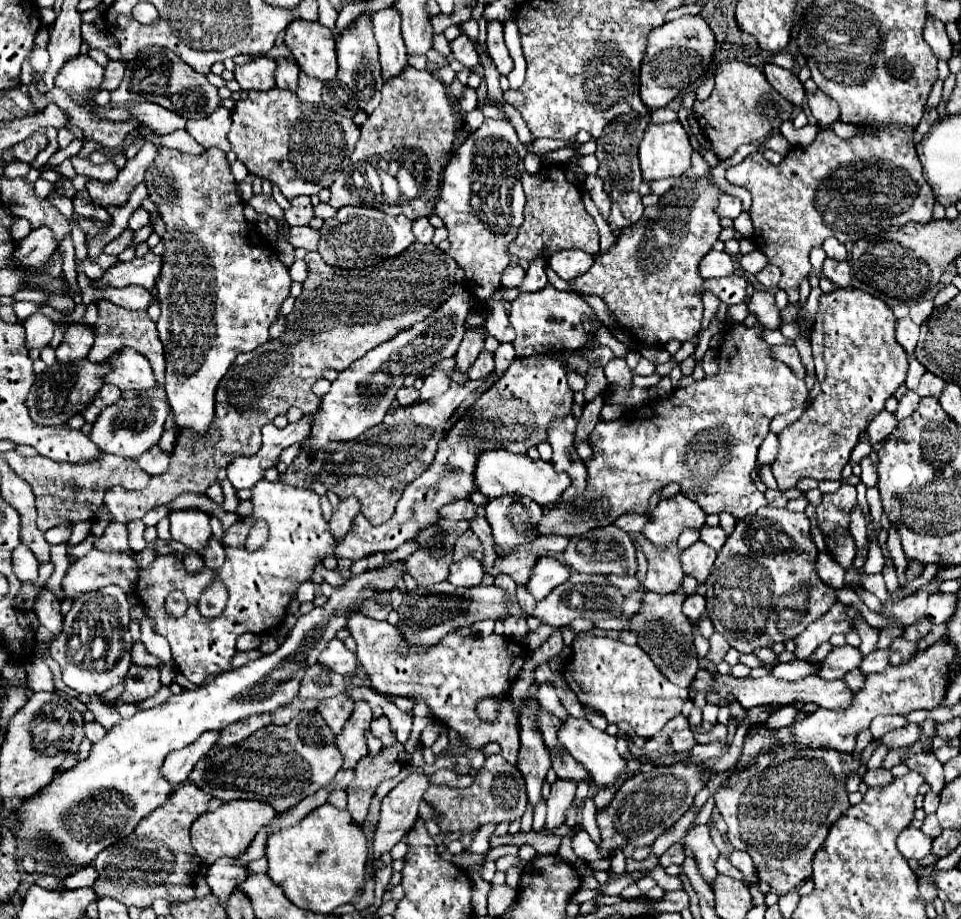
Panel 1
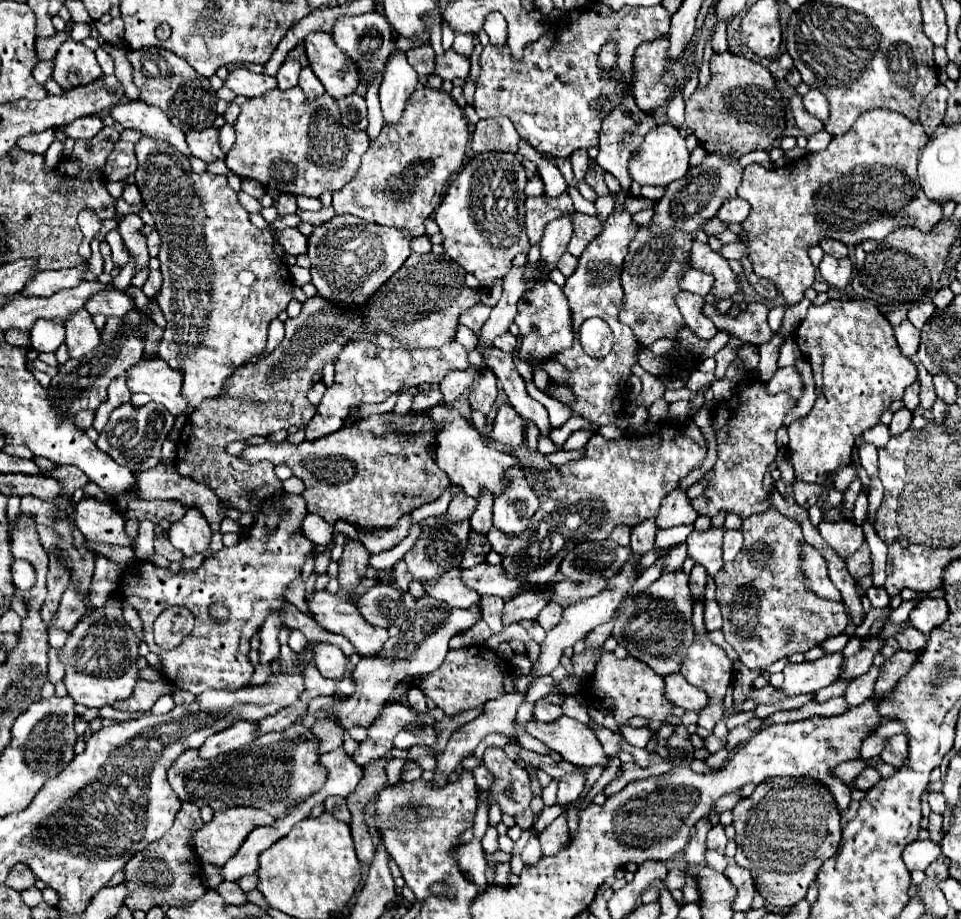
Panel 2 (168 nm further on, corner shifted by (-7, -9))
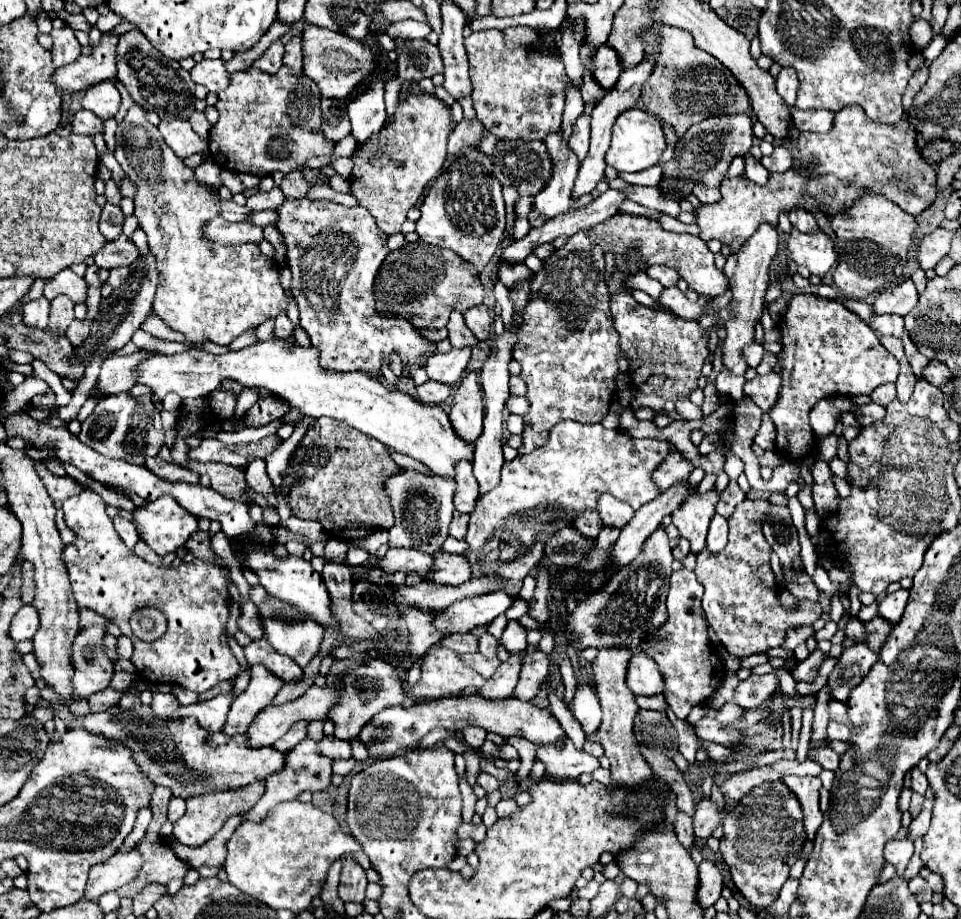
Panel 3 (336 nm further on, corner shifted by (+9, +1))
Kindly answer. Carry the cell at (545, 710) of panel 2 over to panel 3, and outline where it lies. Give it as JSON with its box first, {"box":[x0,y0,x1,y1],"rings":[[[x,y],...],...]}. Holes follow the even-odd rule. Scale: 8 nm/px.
{"box":[514,644,548,702],"rings":[[[528,644],[528,658],[524,658],[514,696],[528,702],[538,694],[538,686],[548,678],[548,656],[534,644]]]}

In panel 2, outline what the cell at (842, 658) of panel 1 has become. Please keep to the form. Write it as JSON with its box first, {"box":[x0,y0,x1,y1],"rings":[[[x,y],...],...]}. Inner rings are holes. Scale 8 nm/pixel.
{"box":[782,654,844,696],"rings":[[[830,654],[814,662],[786,664],[782,692],[786,696],[818,692],[824,686],[830,686],[844,672],[844,654]]]}

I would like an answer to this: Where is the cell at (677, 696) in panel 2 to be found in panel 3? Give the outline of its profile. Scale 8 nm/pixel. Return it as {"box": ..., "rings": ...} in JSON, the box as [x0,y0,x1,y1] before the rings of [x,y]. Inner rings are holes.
{"box":[628,652,662,696],"rings":[[[634,652],[628,664],[628,688],[636,696],[656,696],[660,694],[662,686],[662,674],[656,662],[642,652]]]}

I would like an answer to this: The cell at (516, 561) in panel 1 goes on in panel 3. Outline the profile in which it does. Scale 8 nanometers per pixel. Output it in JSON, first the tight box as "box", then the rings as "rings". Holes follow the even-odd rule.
{"box":[426,554,470,586],"rings":[[[434,554],[432,564],[432,578],[426,578],[428,582],[434,582],[438,586],[458,586],[470,578],[470,564],[468,558],[462,554]]]}

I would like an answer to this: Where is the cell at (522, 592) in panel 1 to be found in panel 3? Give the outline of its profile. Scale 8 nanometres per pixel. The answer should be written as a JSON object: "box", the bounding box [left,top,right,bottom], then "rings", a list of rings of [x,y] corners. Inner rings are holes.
{"box":[500,622,526,654],"rings":[[[508,622],[502,638],[500,638],[502,646],[510,652],[510,654],[518,654],[520,650],[526,648],[526,630],[518,624],[518,622]]]}

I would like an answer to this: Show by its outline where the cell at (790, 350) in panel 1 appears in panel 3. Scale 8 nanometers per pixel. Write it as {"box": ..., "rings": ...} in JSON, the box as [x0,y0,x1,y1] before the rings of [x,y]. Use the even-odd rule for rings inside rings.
{"box":[744,372,782,410],"rings":[[[776,372],[764,374],[764,376],[756,376],[752,380],[748,380],[744,384],[744,394],[748,398],[752,398],[752,402],[756,402],[756,406],[760,406],[760,410],[770,410],[780,394],[780,384],[782,378]]]}

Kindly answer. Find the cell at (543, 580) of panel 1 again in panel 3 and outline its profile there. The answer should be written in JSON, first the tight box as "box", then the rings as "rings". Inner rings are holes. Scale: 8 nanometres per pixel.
{"box":[434,590,514,634],"rings":[[[500,590],[474,598],[464,598],[444,610],[434,610],[434,622],[442,634],[466,634],[474,626],[490,624],[496,616],[504,614],[512,602],[514,598]]]}

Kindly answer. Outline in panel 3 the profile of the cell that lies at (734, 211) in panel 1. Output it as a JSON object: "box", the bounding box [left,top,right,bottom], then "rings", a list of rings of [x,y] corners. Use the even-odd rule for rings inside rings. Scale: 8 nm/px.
{"box":[692,186,720,204],"rings":[[[694,186],[692,194],[702,202],[702,204],[712,204],[720,200],[719,188],[708,188],[708,186]]]}

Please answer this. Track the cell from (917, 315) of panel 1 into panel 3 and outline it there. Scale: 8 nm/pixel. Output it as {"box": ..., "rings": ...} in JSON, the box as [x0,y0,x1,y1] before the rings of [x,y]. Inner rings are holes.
{"box":[872,280,918,316],"rings":[[[910,280],[900,282],[894,288],[884,288],[872,300],[872,314],[900,314],[906,316],[918,302],[918,292]]]}

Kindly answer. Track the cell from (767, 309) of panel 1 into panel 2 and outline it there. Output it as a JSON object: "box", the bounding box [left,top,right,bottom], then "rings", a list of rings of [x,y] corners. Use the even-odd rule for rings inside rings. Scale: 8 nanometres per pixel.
{"box":[704,302,774,346],"rings":[[[752,302],[752,304],[748,304],[746,312],[740,312],[736,318],[730,318],[728,314],[726,316],[716,314],[714,306],[710,306],[710,304],[704,306],[704,314],[714,320],[718,330],[726,330],[728,334],[740,338],[742,342],[750,342],[756,346],[766,344],[774,334],[768,326],[768,312],[770,312],[770,308],[766,304]]]}

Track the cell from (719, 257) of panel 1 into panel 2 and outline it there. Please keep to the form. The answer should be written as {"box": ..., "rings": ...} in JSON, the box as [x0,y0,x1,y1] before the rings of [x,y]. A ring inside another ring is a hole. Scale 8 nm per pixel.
{"box":[680,268,714,296],"rings":[[[692,268],[684,274],[684,278],[680,282],[680,288],[688,290],[688,292],[694,292],[694,294],[700,294],[700,296],[708,296],[710,290],[712,290],[712,284],[714,284],[712,276]]]}

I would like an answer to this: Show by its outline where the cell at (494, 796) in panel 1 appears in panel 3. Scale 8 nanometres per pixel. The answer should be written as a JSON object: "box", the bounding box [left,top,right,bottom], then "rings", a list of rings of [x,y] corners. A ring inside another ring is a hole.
{"box":[462,726,486,748],"rings":[[[476,726],[464,728],[462,732],[464,732],[464,740],[466,740],[466,744],[470,748],[480,748],[484,744],[484,740],[486,740],[486,730],[480,730]]]}

